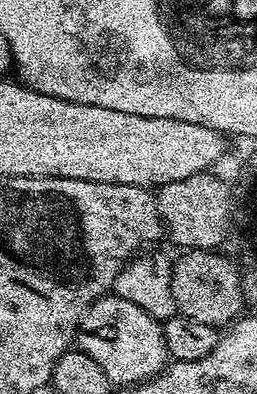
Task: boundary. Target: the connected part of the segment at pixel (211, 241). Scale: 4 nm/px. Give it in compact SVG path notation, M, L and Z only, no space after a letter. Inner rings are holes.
M214 173L184 177L184 181L172 181L168 185L157 188L156 198L165 234L171 235L182 246L182 249L218 249L222 243L226 242L226 235L231 232L231 229L226 225L227 216L232 211L230 187L224 180L217 179Z

